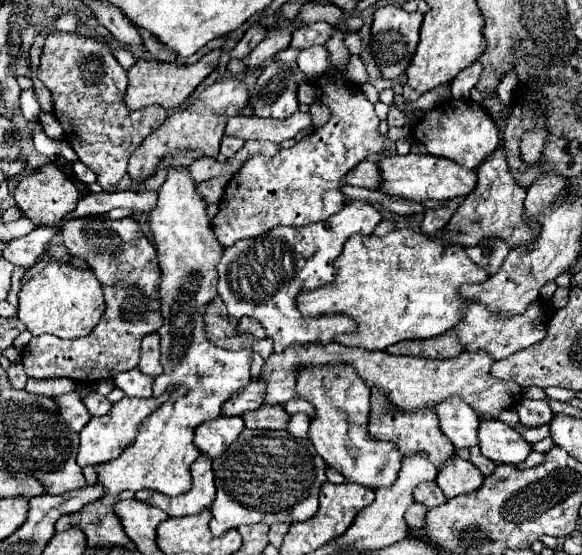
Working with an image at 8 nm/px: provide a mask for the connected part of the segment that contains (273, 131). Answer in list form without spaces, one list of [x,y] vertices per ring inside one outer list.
[[[293,113],[289,119],[279,121],[279,119],[257,119],[257,117],[231,117],[225,135],[237,135],[241,139],[261,139],[261,141],[273,141],[281,143],[285,139],[293,139],[299,131],[307,129],[313,125],[311,113]]]

